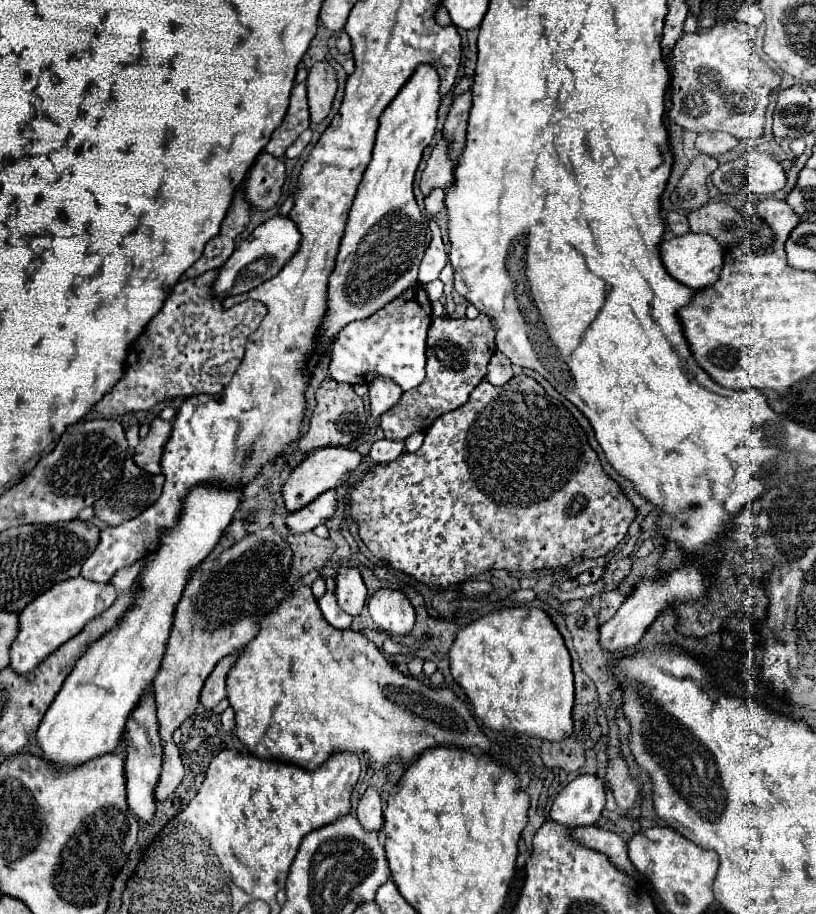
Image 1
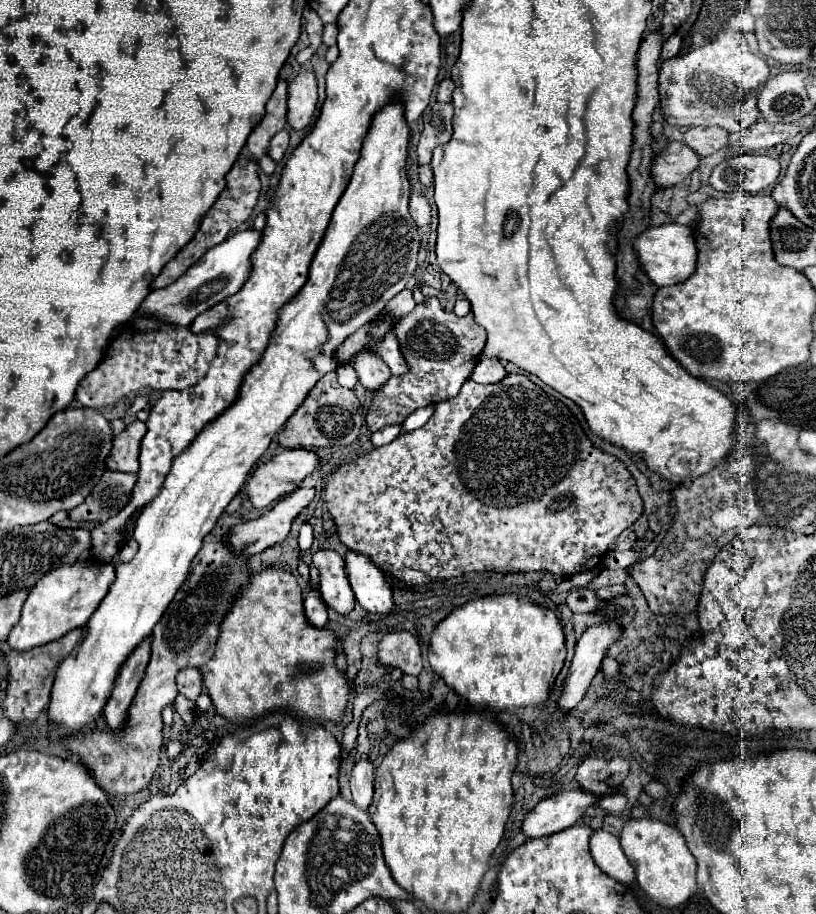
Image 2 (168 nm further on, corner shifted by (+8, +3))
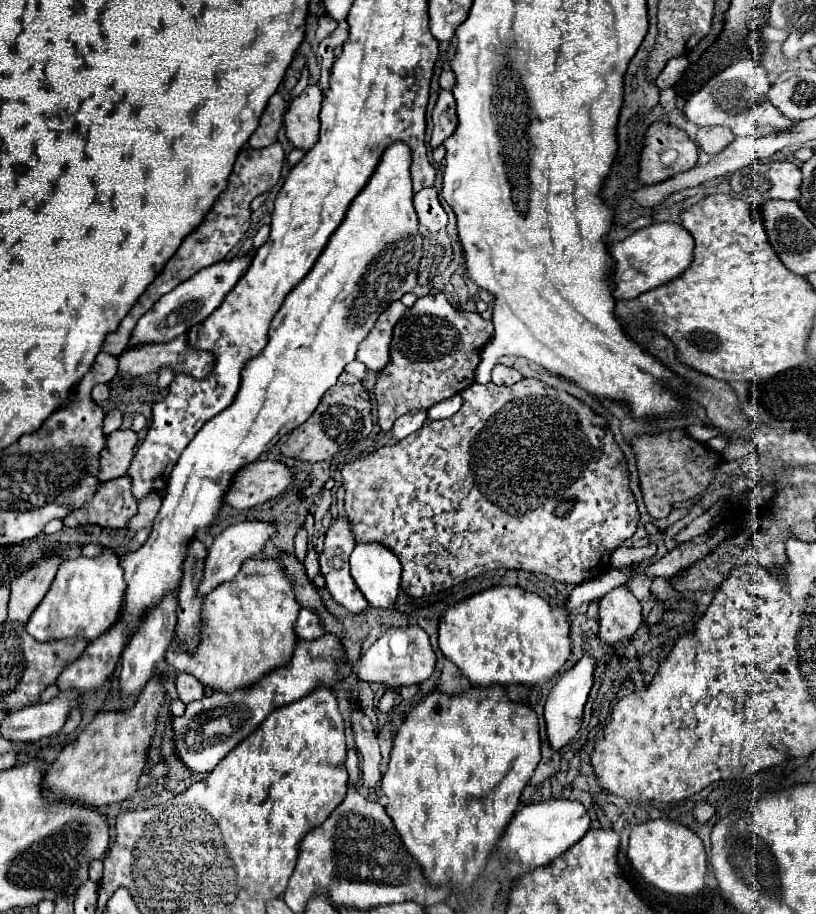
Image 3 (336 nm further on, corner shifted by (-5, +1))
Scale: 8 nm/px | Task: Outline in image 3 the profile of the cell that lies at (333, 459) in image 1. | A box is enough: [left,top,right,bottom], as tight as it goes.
[226,459,292,509]

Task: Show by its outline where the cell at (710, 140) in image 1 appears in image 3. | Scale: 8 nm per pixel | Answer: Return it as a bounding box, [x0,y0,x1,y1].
[698,127,734,155]

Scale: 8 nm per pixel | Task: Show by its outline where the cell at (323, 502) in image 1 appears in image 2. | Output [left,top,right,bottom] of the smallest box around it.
[229,487,315,555]

